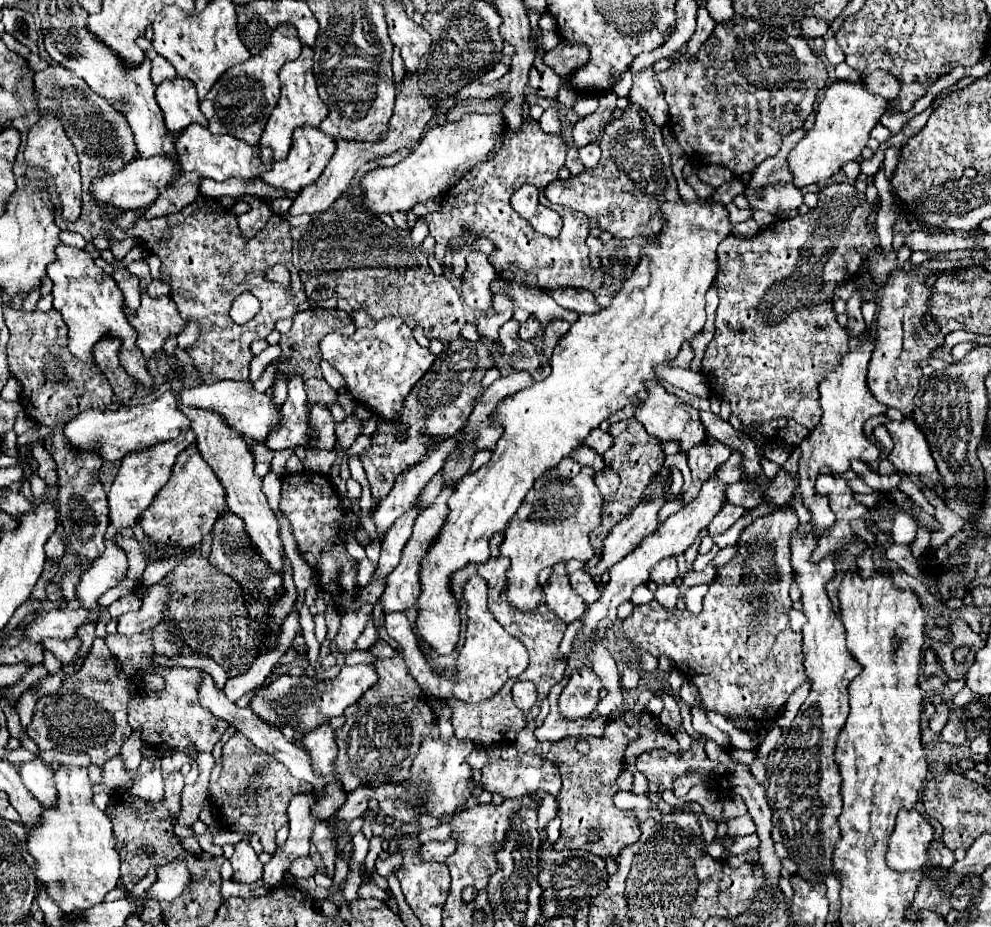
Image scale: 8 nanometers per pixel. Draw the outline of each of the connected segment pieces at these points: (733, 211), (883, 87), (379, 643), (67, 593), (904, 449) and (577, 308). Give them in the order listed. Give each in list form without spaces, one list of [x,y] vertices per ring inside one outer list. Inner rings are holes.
[[[732,202],[726,208],[729,211],[729,219],[733,224],[746,221],[753,216],[750,209],[741,210]]]
[[[876,70],[870,76],[864,76],[864,80],[866,80],[870,92],[878,92],[878,96],[886,96],[886,100],[896,98],[898,92],[900,92],[900,84],[896,82],[898,78],[890,76],[888,72]]]
[[[378,638],[376,640],[376,644],[370,648],[370,652],[374,654],[374,656],[378,656],[378,658],[386,658],[386,656],[396,656],[396,650],[388,644],[388,642],[384,642],[382,638]]]
[[[74,566],[64,578],[62,578],[62,594],[64,594],[64,598],[66,600],[72,600],[76,594],[74,594],[74,588],[76,588],[76,584],[78,584],[78,580],[80,580],[80,576],[84,574],[84,570],[86,570],[88,566]]]
[[[906,418],[904,422],[888,422],[886,424],[892,440],[894,450],[888,454],[887,459],[894,464],[898,472],[924,476],[932,480],[932,484],[940,484],[940,474],[934,466],[934,460],[930,456],[928,442],[924,440],[924,434],[916,424],[912,424],[912,418]]]
[[[566,288],[566,290],[556,290],[550,292],[550,296],[556,300],[556,304],[560,304],[562,308],[574,310],[578,314],[594,314],[600,312],[602,308],[598,306],[596,298],[592,292],[584,290],[584,288]]]

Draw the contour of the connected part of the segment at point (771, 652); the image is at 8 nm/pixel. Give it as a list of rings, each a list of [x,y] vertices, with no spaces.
[[[782,506],[782,508],[776,508],[774,512],[770,512],[770,514],[766,514],[766,516],[756,518],[754,524],[746,526],[744,532],[740,534],[740,540],[736,542],[736,546],[738,546],[736,556],[734,556],[728,564],[724,564],[724,566],[718,568],[718,574],[716,574],[714,582],[710,584],[708,594],[704,596],[704,608],[702,608],[700,614],[694,614],[694,612],[690,612],[690,610],[686,610],[686,608],[684,608],[684,610],[680,610],[680,608],[676,608],[676,610],[666,610],[660,602],[652,600],[652,602],[648,602],[648,604],[634,606],[634,612],[622,622],[624,634],[626,634],[638,648],[650,652],[650,654],[656,656],[656,658],[658,658],[658,656],[670,658],[674,662],[675,667],[684,672],[684,674],[690,678],[690,682],[694,682],[694,684],[698,686],[698,690],[700,690],[700,700],[702,700],[706,712],[716,710],[716,712],[720,712],[722,716],[734,720],[734,724],[740,722],[740,724],[744,726],[744,724],[748,724],[748,722],[754,722],[754,724],[770,722],[768,712],[778,712],[778,710],[786,704],[788,696],[790,696],[800,684],[806,682],[806,674],[804,674],[804,666],[802,666],[802,662],[804,662],[804,656],[802,656],[802,634],[796,634],[796,632],[790,628],[790,616],[788,616],[788,612],[790,612],[790,608],[792,608],[792,598],[790,598],[788,590],[790,590],[790,586],[792,586],[792,582],[794,582],[792,564],[790,564],[788,536],[792,534],[792,528],[796,528],[796,524],[798,524],[798,516],[796,516],[794,508],[792,508],[792,506]]]

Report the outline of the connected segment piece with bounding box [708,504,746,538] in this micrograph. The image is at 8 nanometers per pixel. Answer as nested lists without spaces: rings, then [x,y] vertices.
[[[724,504],[722,510],[714,516],[714,520],[708,526],[708,536],[714,538],[718,534],[724,534],[746,510],[742,506],[734,506],[734,504]]]

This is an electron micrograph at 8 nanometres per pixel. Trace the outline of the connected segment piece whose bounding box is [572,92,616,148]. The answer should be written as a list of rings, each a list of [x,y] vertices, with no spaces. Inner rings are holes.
[[[606,92],[600,96],[600,106],[594,114],[590,116],[584,116],[582,120],[578,120],[574,124],[574,130],[572,130],[572,136],[574,136],[574,142],[578,148],[590,144],[590,142],[596,142],[598,140],[598,134],[614,120],[612,118],[612,112],[616,110],[616,94],[614,92]]]

